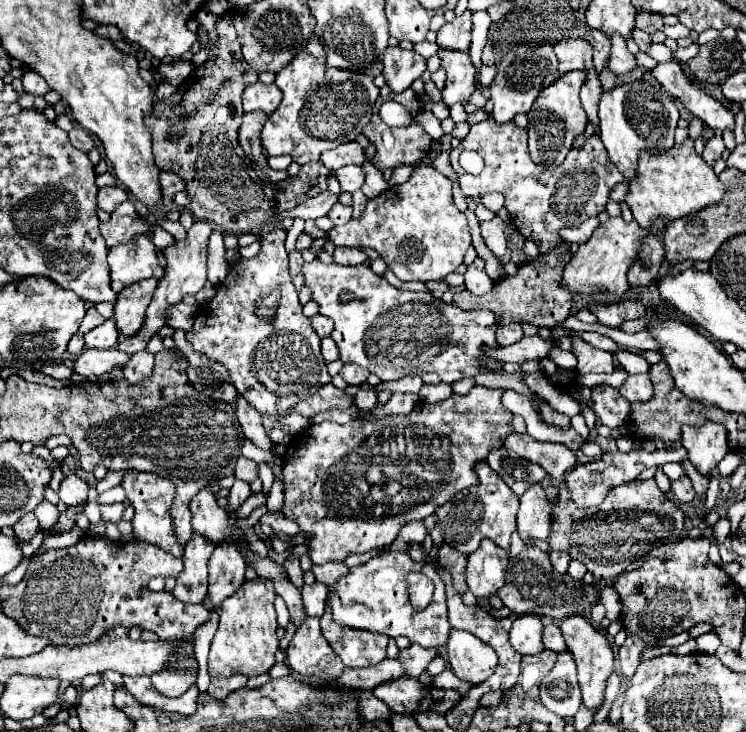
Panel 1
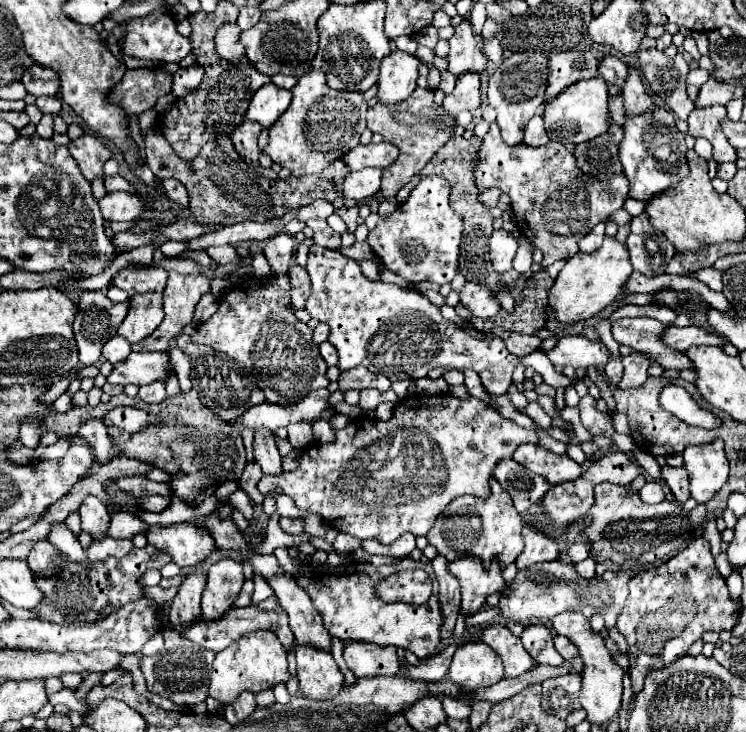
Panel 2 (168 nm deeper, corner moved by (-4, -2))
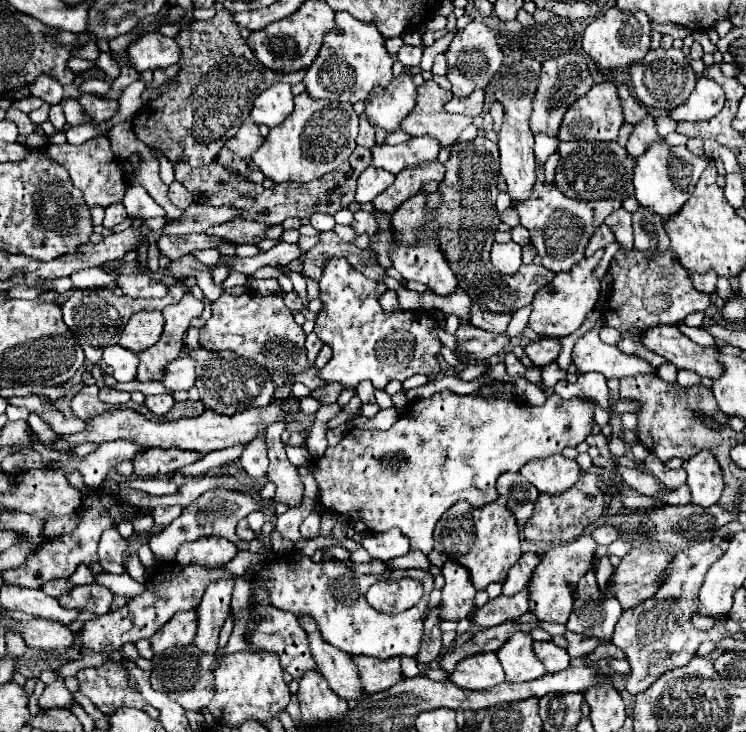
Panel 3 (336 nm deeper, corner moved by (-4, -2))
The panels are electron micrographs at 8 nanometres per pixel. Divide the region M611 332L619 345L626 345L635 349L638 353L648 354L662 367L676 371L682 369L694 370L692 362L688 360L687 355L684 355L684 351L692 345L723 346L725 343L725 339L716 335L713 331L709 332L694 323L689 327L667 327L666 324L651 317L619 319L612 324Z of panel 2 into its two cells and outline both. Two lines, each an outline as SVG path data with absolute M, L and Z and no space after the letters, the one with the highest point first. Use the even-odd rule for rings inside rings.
M633 317L617 320L616 323L612 324L611 332L619 345L626 345L635 349L638 353L648 354L664 368L676 371L682 369L694 370L692 362L688 360L688 356L684 355L684 352L674 351L663 343L662 334L665 328L667 328L666 324L660 323L660 321L651 317Z
M694 323L689 327L671 326L665 328L662 340L668 348L680 353L688 350L692 345L723 346L725 343L725 339L713 331L709 332Z

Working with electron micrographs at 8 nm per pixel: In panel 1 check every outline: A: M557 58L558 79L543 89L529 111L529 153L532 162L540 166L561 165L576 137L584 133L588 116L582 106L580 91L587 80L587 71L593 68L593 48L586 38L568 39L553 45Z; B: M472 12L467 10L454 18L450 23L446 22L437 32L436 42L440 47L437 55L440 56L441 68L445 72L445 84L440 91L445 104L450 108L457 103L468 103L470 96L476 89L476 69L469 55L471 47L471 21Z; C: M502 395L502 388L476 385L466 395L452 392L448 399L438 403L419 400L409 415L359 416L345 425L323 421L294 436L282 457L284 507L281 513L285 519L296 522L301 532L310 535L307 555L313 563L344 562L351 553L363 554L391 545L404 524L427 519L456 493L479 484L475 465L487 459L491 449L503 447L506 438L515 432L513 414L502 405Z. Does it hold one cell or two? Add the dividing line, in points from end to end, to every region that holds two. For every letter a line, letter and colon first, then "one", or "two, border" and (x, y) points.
A: two, border (586, 72), (579, 69), (558, 75)
B: two, border (440, 49), (447, 48), (451, 51), (468, 53)
C: one

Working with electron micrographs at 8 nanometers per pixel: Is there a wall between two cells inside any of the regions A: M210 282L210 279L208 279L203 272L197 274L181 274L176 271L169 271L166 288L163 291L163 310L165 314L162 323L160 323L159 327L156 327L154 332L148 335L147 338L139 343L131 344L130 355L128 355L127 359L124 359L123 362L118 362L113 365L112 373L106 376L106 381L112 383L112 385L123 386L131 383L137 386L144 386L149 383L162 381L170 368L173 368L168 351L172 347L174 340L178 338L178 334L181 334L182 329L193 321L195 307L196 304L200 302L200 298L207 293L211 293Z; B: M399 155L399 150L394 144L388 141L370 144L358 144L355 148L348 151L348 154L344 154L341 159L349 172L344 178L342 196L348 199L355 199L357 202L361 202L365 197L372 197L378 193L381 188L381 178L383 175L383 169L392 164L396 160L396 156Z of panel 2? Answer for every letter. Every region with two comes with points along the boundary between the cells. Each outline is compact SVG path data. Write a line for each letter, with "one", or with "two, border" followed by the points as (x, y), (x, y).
A: two, border (131, 352), (149, 351), (167, 352)
B: two, border (382, 170), (367, 166), (349, 172)

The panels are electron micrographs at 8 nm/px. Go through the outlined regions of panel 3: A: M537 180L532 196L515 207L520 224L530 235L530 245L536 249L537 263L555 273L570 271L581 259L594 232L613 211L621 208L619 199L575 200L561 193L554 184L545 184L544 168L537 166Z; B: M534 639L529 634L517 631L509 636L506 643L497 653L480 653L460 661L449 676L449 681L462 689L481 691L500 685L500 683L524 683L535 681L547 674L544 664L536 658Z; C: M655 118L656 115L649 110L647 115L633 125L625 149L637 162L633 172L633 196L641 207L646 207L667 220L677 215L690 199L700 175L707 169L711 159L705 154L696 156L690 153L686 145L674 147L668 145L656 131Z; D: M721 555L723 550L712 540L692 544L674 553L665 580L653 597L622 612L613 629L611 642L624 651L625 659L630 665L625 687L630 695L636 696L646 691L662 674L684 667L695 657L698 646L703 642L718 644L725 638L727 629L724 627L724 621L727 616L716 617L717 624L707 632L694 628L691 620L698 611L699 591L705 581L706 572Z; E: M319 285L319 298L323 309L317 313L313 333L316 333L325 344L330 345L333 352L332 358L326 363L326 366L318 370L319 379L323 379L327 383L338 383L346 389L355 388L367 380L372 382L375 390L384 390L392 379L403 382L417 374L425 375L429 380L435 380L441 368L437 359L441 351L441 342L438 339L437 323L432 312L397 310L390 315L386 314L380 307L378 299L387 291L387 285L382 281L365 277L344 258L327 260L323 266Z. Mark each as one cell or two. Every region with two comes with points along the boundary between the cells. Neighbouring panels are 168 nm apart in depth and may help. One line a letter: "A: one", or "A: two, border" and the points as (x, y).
A: one
B: two, border (497, 653), (496, 658), (504, 671), (505, 681)
C: two, border (662, 140), (654, 142), (635, 158)
D: one
E: one

